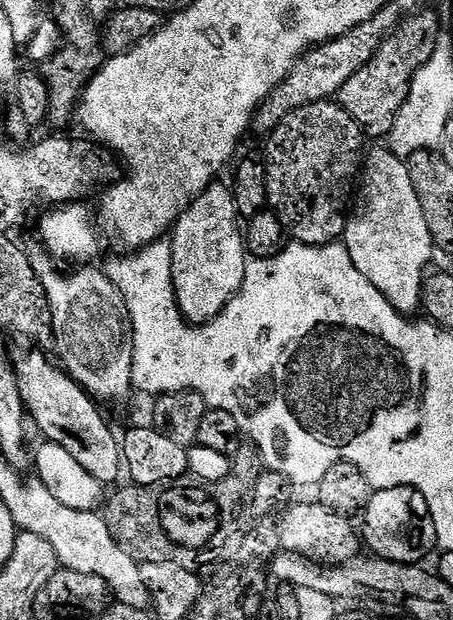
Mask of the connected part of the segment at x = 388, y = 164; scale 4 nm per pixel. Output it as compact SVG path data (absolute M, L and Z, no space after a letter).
M388 148L372 150L363 158L363 185L356 209L346 221L343 244L355 268L383 292L385 299L401 314L413 316L423 306L421 294L425 291L429 261L435 255L433 237L427 228L427 216L423 216L423 204L415 196L408 165Z

